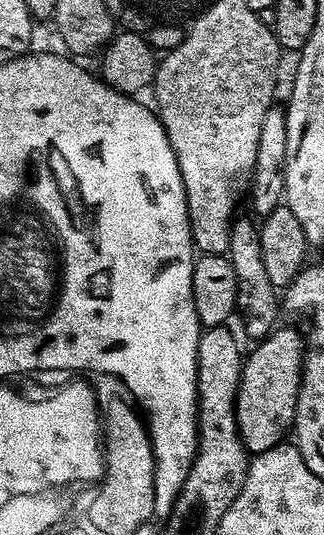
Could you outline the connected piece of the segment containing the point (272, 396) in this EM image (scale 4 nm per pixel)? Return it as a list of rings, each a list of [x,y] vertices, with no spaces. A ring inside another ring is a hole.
[[[275,327],[269,336],[259,339],[254,349],[249,349],[242,366],[242,377],[238,383],[236,398],[236,422],[238,433],[247,453],[257,454],[264,450],[272,450],[287,439],[294,426],[294,411],[298,401],[298,391],[302,381],[302,353],[306,351],[303,333],[294,328]]]

